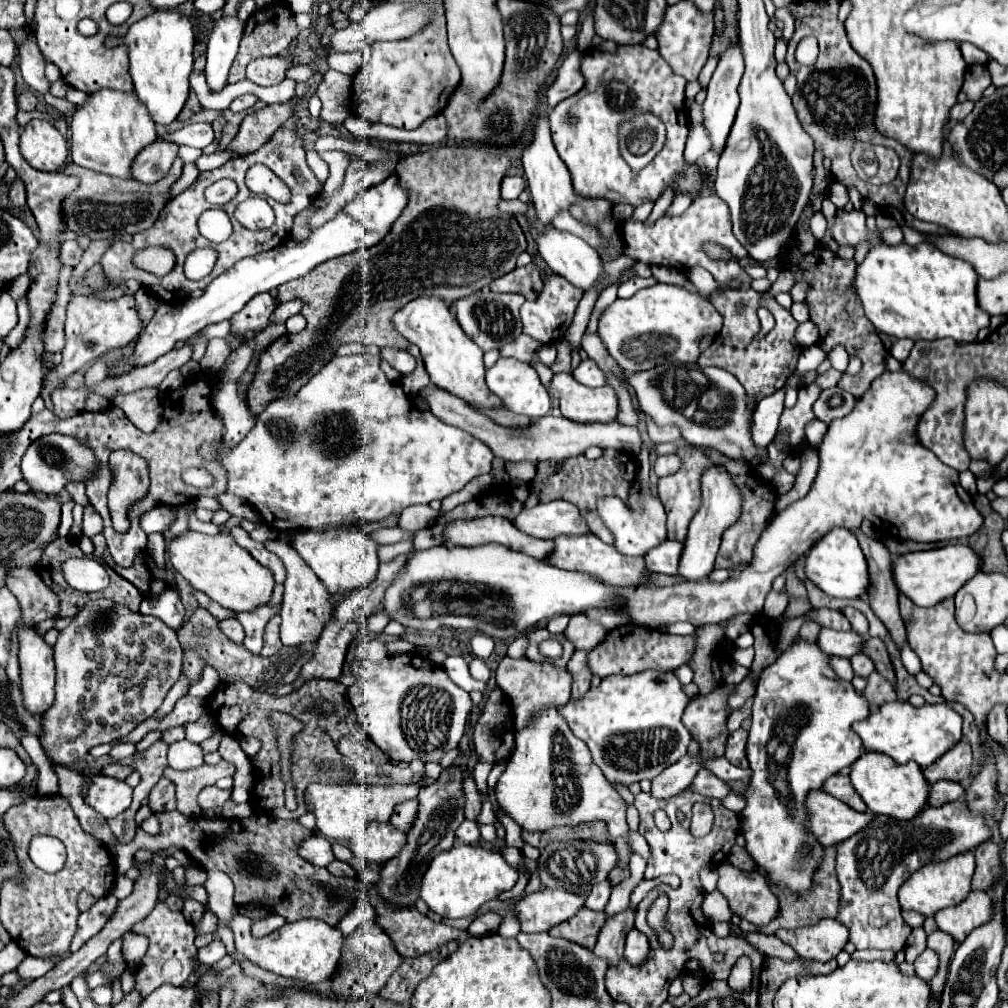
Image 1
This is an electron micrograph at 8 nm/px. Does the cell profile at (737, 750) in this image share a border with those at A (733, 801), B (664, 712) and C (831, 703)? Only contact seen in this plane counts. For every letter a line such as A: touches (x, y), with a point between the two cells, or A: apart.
A: apart
B: apart
C: touches (746, 747)

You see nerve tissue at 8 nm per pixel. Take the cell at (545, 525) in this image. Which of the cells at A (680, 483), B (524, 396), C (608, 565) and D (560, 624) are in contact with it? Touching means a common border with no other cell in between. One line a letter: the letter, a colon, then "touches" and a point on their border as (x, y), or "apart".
A: apart
B: apart
C: touches (570, 533)
D: apart

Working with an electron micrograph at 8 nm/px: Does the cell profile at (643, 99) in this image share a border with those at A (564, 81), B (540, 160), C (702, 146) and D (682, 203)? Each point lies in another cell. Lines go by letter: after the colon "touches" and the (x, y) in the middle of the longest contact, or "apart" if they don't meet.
A: touches (576, 91)
B: touches (559, 156)
C: touches (687, 138)
D: touches (685, 192)

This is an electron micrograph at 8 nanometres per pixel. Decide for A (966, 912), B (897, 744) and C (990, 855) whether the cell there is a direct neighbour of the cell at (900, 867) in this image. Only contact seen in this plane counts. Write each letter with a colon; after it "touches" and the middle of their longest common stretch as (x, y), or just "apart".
A: apart
B: apart
C: touches (980, 843)

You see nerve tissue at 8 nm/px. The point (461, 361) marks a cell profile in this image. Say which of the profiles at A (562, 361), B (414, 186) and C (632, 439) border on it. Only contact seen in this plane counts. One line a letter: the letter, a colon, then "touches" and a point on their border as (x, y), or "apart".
A: apart
B: touches (405, 305)
C: touches (454, 394)

